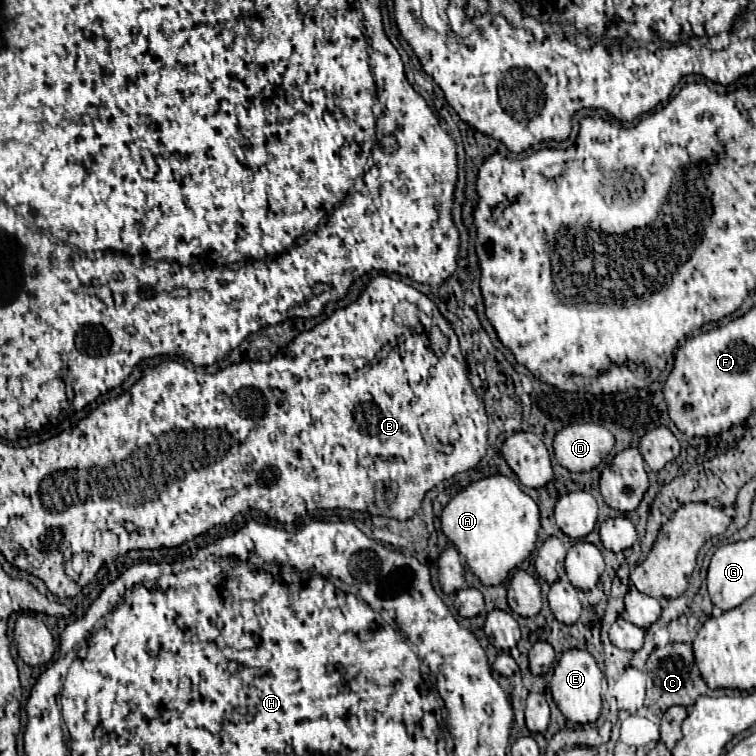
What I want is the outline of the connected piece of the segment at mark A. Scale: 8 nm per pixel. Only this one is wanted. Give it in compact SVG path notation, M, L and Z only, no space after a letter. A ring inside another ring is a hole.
M490 475L456 493L442 511L442 533L466 559L468 569L484 585L500 585L536 549L540 511L536 501L526 495L506 475Z

